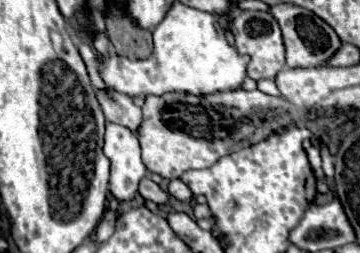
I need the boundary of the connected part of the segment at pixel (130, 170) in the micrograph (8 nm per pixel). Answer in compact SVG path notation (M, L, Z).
M109 122L103 152L111 160L111 194L119 202L133 200L137 196L137 184L147 174L137 136L129 128Z

